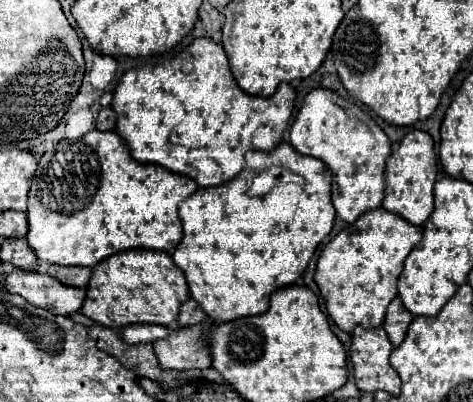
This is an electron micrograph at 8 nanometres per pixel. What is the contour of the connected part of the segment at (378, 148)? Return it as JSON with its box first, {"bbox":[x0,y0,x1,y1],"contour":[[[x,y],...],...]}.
{"bbox":[290,89,392,223],"contour":[[[312,89],[290,129],[290,145],[298,153],[316,157],[328,165],[332,171],[332,203],[340,219],[354,223],[362,213],[382,207],[386,187],[384,167],[392,149],[386,133],[358,105],[330,89]]]}

